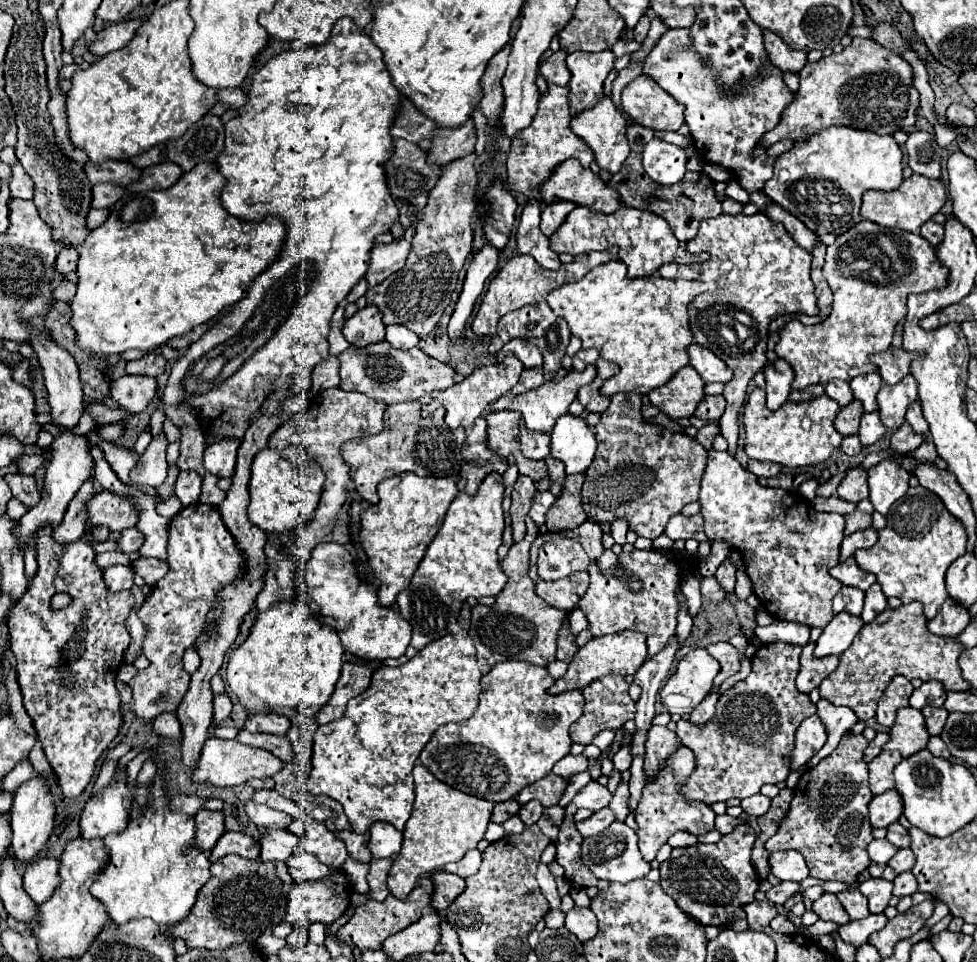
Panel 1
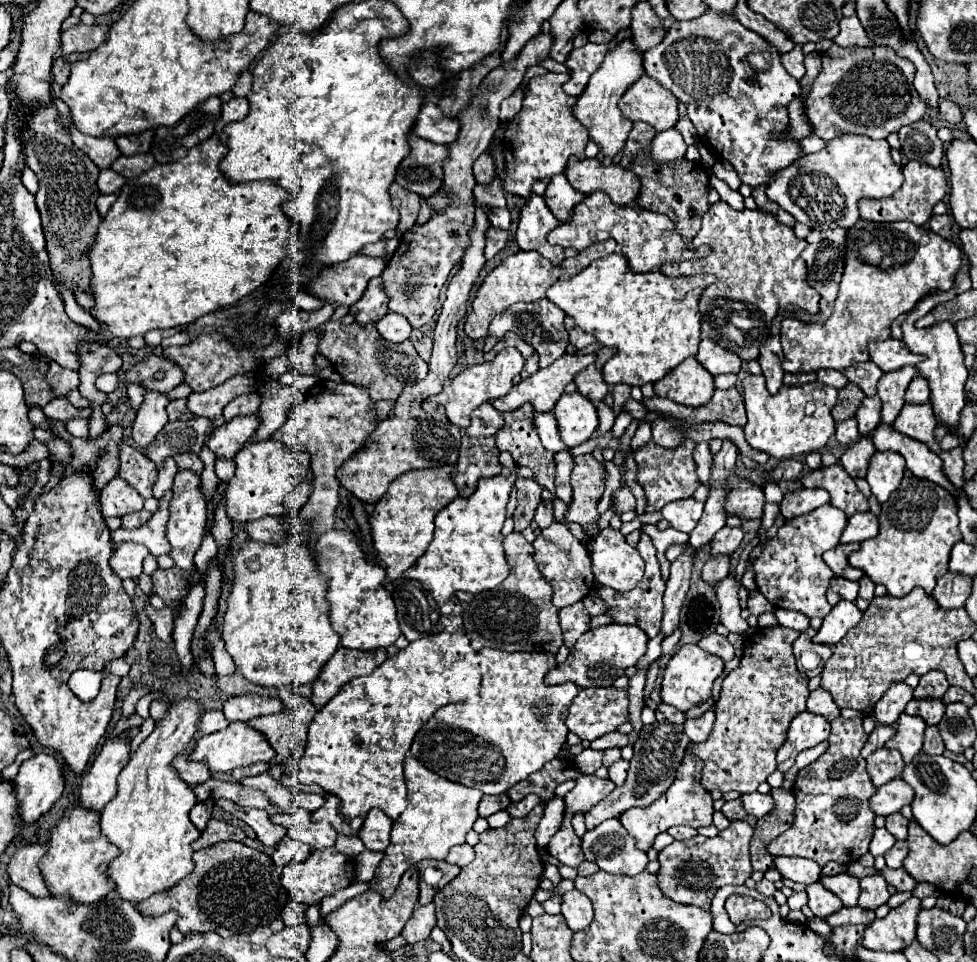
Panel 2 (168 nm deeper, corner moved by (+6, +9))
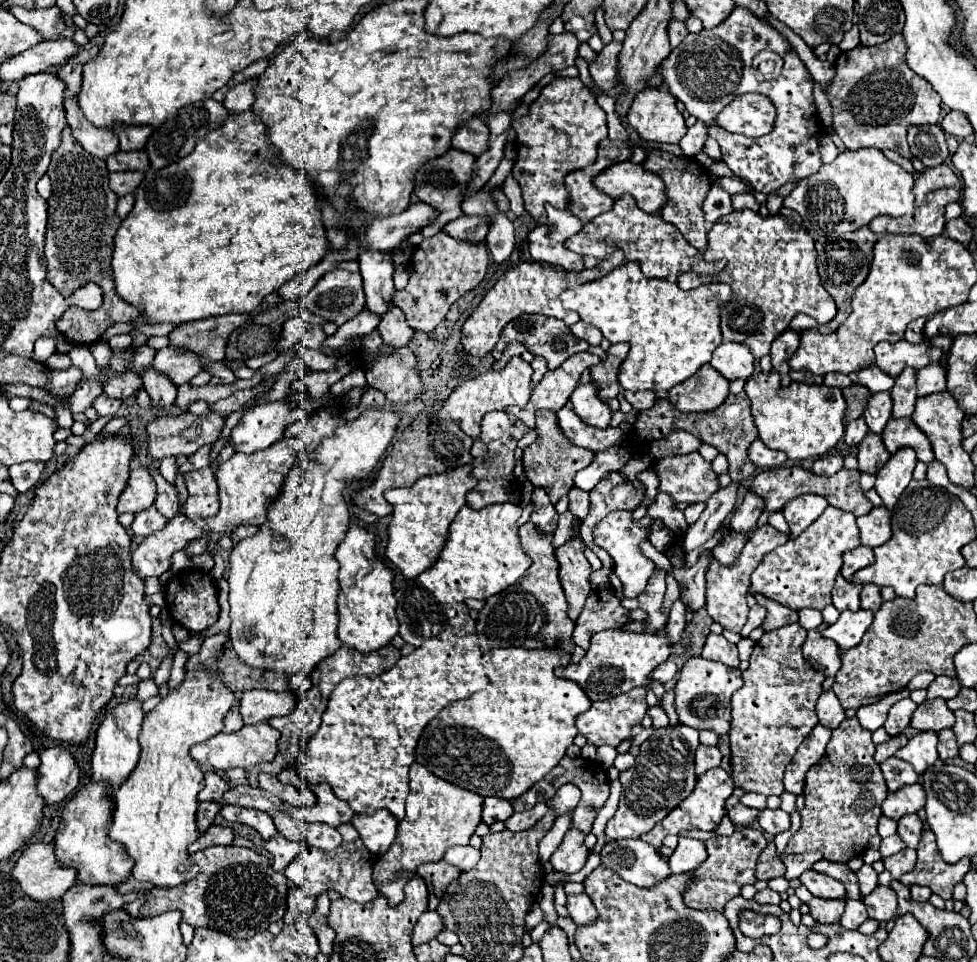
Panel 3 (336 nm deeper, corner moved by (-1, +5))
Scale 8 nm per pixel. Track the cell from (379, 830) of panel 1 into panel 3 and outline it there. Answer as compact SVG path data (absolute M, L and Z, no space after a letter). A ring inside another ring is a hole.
M375 810L371 814L361 812L361 814L353 816L351 824L359 832L367 850L371 850L377 856L385 854L387 848L391 846L391 842L395 840L397 820L387 810Z

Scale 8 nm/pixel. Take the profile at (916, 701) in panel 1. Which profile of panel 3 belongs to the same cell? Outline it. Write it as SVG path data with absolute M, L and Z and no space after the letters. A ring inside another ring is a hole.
M937 676L929 688L927 688L927 698L943 698L943 700L951 700L959 694L961 684L957 678L949 678L949 676Z

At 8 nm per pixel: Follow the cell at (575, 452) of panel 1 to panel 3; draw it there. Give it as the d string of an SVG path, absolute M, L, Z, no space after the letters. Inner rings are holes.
M593 382L579 384L571 396L571 404L583 422L587 422L595 428L607 428L609 426L611 410L609 410L607 402L599 398L599 388Z

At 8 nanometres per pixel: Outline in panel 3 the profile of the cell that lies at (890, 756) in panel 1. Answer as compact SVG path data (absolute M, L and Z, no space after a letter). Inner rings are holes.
M889 758L881 764L881 770L883 770L883 776L887 780L887 788L889 792L895 792L903 786L909 786L909 784L915 784L919 780L919 776L915 774L915 770L911 768L911 764L907 764L905 760L899 760L899 758Z

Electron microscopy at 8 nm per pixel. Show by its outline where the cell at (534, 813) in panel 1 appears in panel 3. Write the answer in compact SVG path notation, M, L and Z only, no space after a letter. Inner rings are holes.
M545 802L537 804L533 810L527 810L527 812L515 812L511 818L505 820L505 828L511 830L511 832L519 832L519 830L525 830L525 828L531 828L535 826L535 822L539 822L547 812L547 806Z

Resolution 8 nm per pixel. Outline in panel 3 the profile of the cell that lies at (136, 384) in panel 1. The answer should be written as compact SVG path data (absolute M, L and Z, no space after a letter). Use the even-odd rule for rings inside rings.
M179 346L161 348L159 354L155 354L153 366L155 370L167 374L175 386L187 384L193 376L197 376L203 370L199 362L199 354L187 348L179 348Z

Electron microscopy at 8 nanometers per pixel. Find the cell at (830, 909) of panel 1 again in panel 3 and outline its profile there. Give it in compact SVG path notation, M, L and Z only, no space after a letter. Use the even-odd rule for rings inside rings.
M811 898L807 902L809 906L809 914L815 918L815 922L819 924L835 924L839 922L843 908L845 908L845 900L823 900L823 898Z

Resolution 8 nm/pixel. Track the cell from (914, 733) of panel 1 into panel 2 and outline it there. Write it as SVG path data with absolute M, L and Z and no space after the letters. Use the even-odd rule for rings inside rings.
M902 712L896 722L894 738L890 738L884 746L896 748L902 754L902 758L910 762L922 750L924 730L926 730L926 724L924 720L920 720L920 716L908 716L906 712Z

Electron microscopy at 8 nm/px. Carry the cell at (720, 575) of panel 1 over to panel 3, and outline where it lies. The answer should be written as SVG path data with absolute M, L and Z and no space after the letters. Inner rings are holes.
M749 490L741 502L741 506L735 510L731 518L731 528L741 532L751 532L765 508L765 500L757 496L753 490Z

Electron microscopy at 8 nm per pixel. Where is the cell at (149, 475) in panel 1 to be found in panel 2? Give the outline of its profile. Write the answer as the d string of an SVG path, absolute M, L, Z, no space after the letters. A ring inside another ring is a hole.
M160 392L144 394L144 402L132 424L132 428L134 428L132 438L138 444L138 448L142 448L144 452L146 452L148 444L152 444L152 440L156 440L156 436L164 428L164 424L168 424L166 404L168 404L168 398Z

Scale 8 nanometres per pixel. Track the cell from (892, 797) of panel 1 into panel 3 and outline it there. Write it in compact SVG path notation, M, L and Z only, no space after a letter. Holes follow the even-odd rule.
M911 784L911 786L903 786L897 792L891 792L885 802L883 802L883 814L899 820L905 814L913 814L919 812L925 806L925 792L921 784Z

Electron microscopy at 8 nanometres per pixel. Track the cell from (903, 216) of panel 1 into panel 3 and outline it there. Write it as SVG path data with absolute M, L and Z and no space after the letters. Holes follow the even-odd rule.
M941 164L935 168L927 168L915 180L915 210L913 210L913 214L907 214L901 218L879 216L869 224L869 228L875 234L917 234L923 240L929 240L929 238L943 234L943 230L945 230L945 206L949 202L957 202L959 198L961 198L961 180L957 178L957 174L949 166Z

